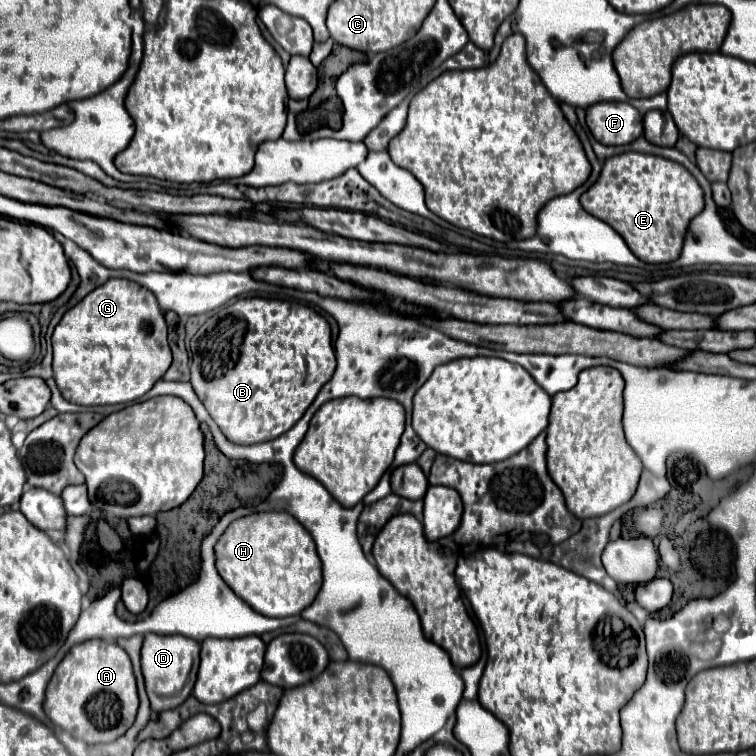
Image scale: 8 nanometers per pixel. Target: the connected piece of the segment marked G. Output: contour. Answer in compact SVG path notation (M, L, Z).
M112 278L70 308L54 328L54 380L68 402L82 406L138 400L172 362L166 334L156 296L132 280Z

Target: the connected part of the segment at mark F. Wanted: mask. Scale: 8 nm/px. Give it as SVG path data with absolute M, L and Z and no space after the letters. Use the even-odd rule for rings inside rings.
M604 102L588 108L586 124L592 136L606 146L624 146L642 136L644 116L628 102Z

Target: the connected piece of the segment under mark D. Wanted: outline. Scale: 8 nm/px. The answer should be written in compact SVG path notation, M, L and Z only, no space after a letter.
M146 634L144 646L142 646L142 674L146 682L146 692L152 704L154 712L164 712L178 708L192 692L196 678L192 678L194 666L200 658L200 644L192 638L172 634L172 636L160 636L160 634Z

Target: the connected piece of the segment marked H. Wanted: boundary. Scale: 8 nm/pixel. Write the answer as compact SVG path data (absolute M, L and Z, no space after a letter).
M254 512L234 520L216 544L216 564L224 582L256 612L272 618L300 614L308 608L322 586L322 562L310 532L288 512Z

